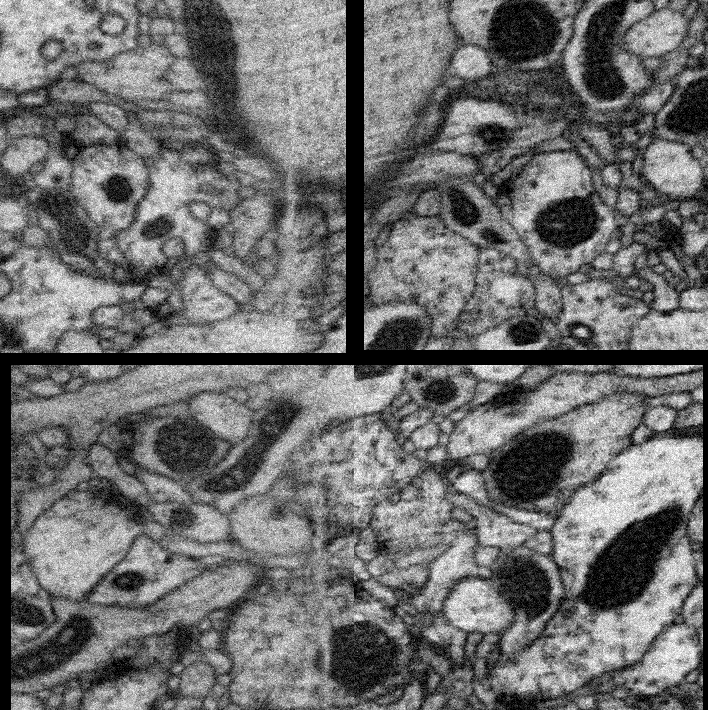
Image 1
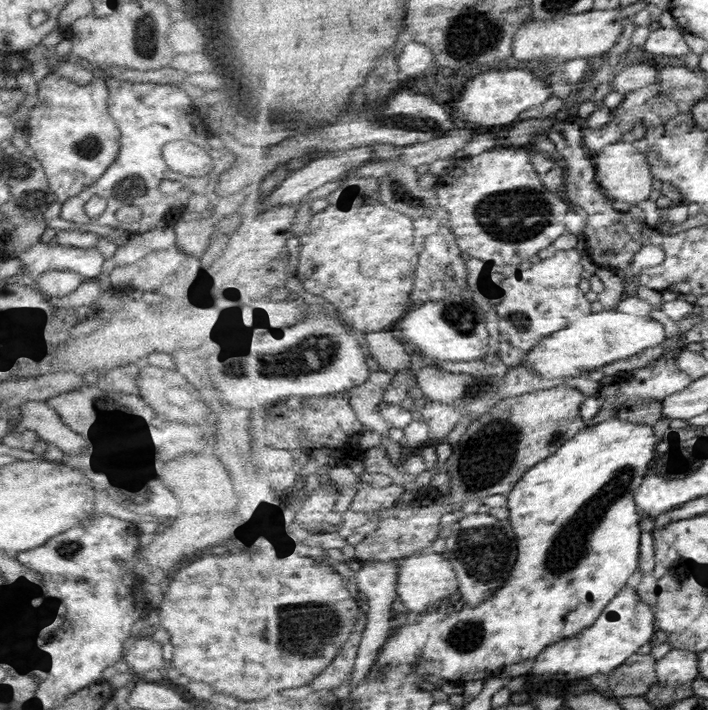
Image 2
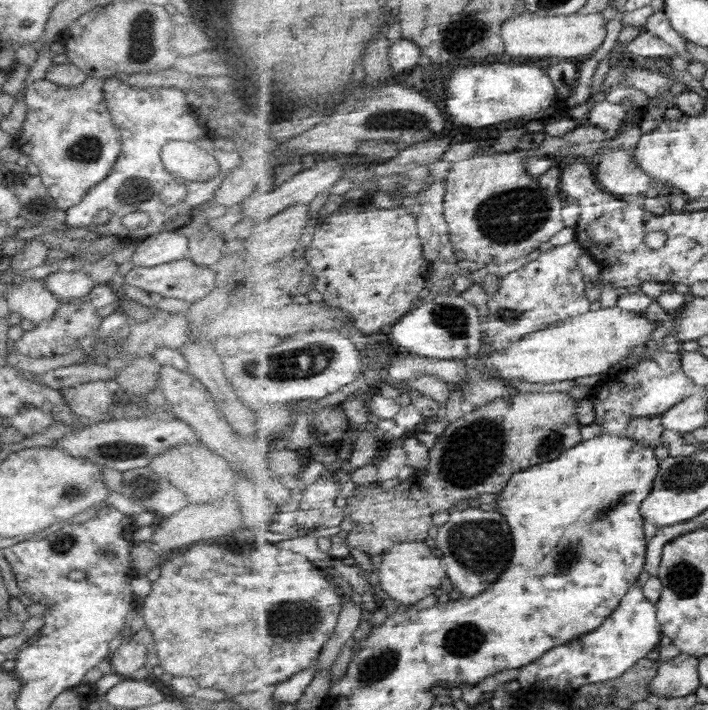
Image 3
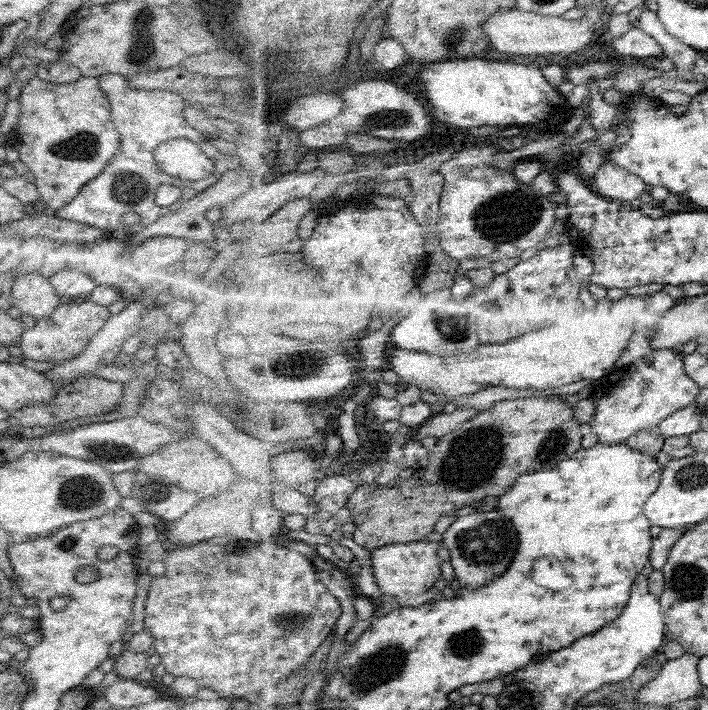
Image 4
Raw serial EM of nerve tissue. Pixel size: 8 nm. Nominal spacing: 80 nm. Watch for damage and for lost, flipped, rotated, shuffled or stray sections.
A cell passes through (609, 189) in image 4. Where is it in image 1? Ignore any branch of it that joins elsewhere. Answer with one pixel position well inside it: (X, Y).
(669, 168)

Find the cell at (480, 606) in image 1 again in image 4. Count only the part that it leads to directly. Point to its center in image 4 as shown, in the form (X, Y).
(402, 572)

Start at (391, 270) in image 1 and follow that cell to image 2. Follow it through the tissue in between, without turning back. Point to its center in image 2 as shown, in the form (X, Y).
(357, 253)

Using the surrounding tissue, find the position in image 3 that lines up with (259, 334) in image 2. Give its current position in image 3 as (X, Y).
(272, 336)

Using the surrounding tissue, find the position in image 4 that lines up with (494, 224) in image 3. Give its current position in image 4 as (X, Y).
(489, 223)

